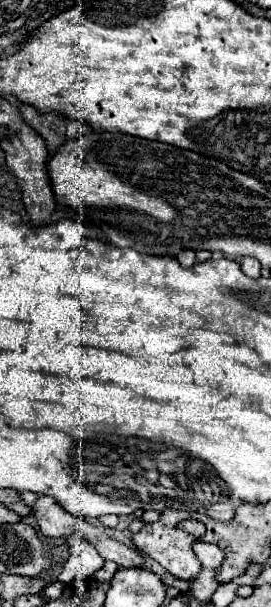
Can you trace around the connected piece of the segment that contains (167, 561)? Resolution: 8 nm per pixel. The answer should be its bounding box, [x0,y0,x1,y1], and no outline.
[133,509,201,581]

